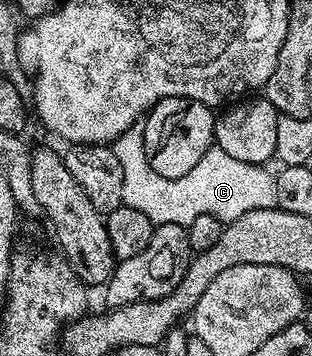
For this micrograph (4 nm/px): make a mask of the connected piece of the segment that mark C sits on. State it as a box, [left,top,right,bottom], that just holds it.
[114,124,277,227]

